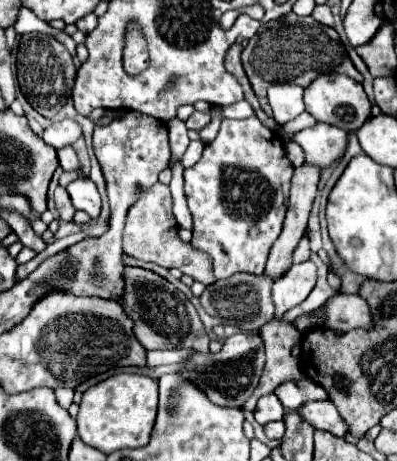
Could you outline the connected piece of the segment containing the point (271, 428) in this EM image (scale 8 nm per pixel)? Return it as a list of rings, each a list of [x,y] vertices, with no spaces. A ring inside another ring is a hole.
[[[273,421],[273,423],[265,425],[265,435],[269,439],[281,439],[283,433],[285,433],[285,423],[283,421]]]

